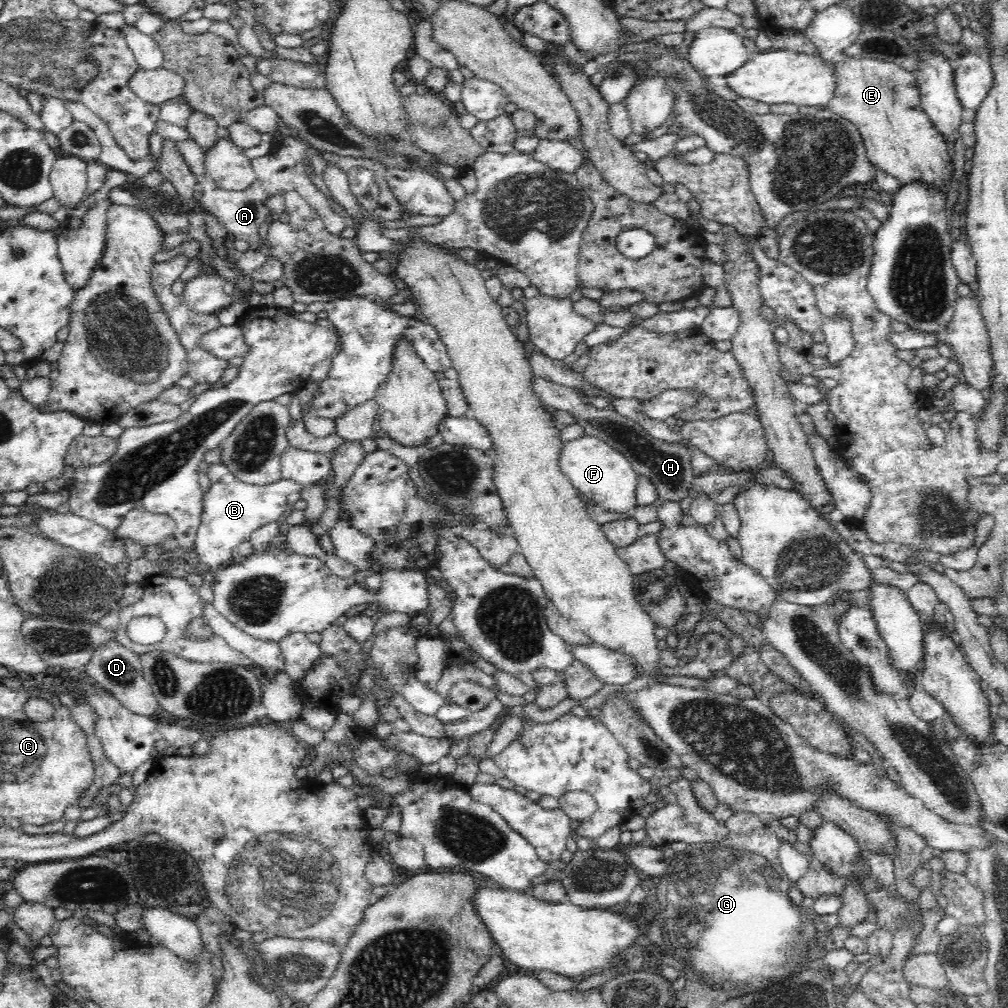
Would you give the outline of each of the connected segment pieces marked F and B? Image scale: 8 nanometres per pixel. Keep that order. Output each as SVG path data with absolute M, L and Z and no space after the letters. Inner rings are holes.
M584 435L562 446L559 467L578 494L594 500L610 513L628 516L639 505L636 497L638 473L626 455L591 435Z
M224 463L208 466L210 486L202 496L202 514L195 540L195 551L200 560L211 568L222 566L236 554L236 546L249 540L250 535L262 525L274 522L289 512L287 497L304 489L291 480L280 479L268 486L252 486L232 474Z

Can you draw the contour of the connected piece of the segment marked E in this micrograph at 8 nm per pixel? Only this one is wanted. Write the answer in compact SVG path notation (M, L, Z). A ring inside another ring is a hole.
M839 54L835 61L838 86L827 107L858 127L870 163L882 174L896 178L901 186L921 184L929 190L950 194L956 182L950 153L952 143L936 129L921 107L915 72L873 58L856 60Z

